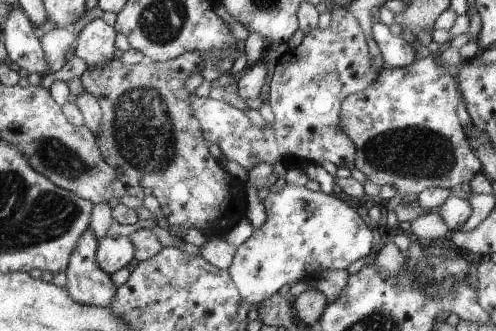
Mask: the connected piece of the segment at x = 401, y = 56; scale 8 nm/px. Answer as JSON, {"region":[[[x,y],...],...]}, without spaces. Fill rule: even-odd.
{"region":[[[372,23],[372,36],[380,48],[384,68],[406,67],[415,60],[415,46],[407,43],[402,36],[394,35],[384,23]]]}

